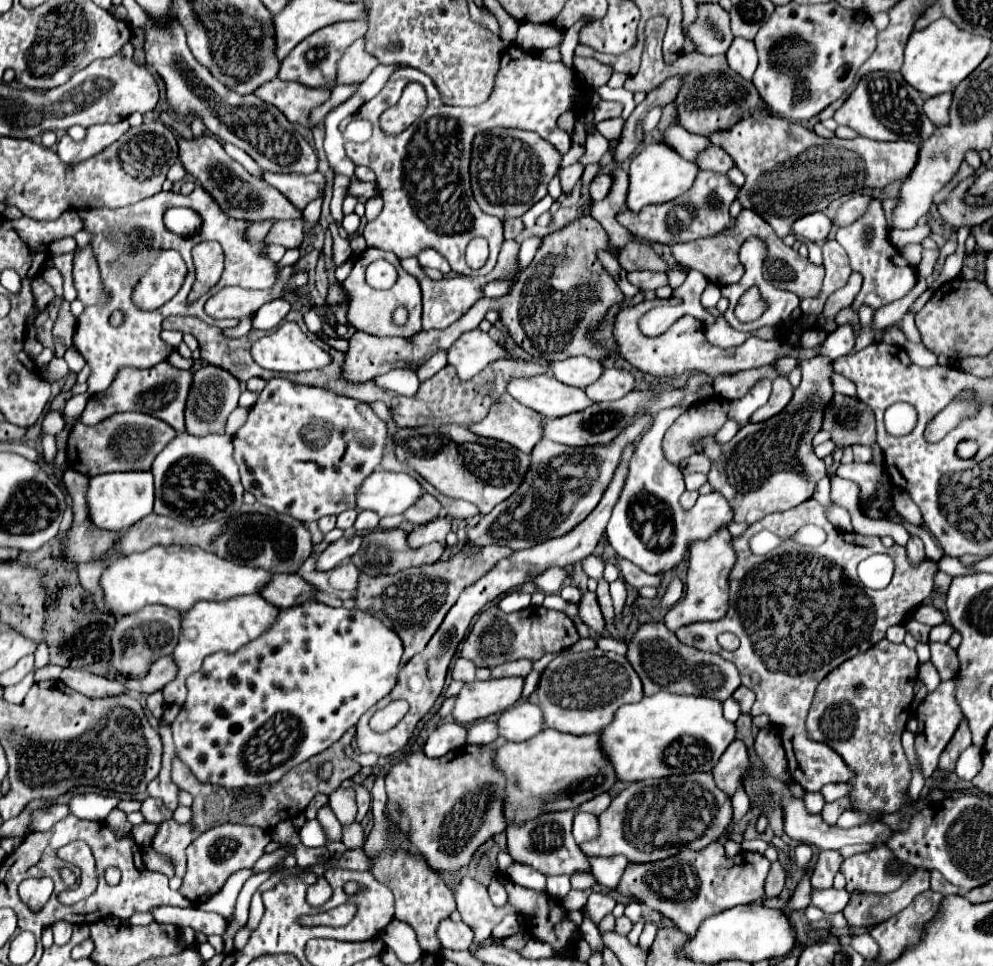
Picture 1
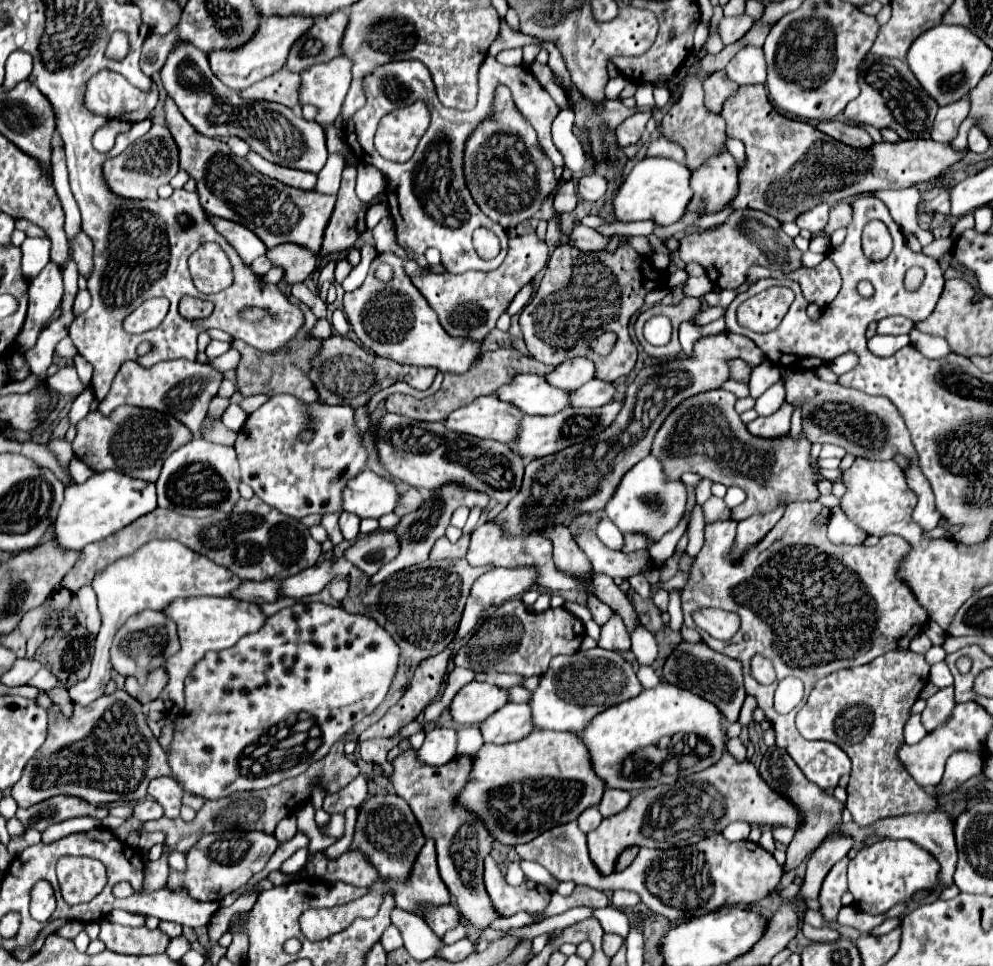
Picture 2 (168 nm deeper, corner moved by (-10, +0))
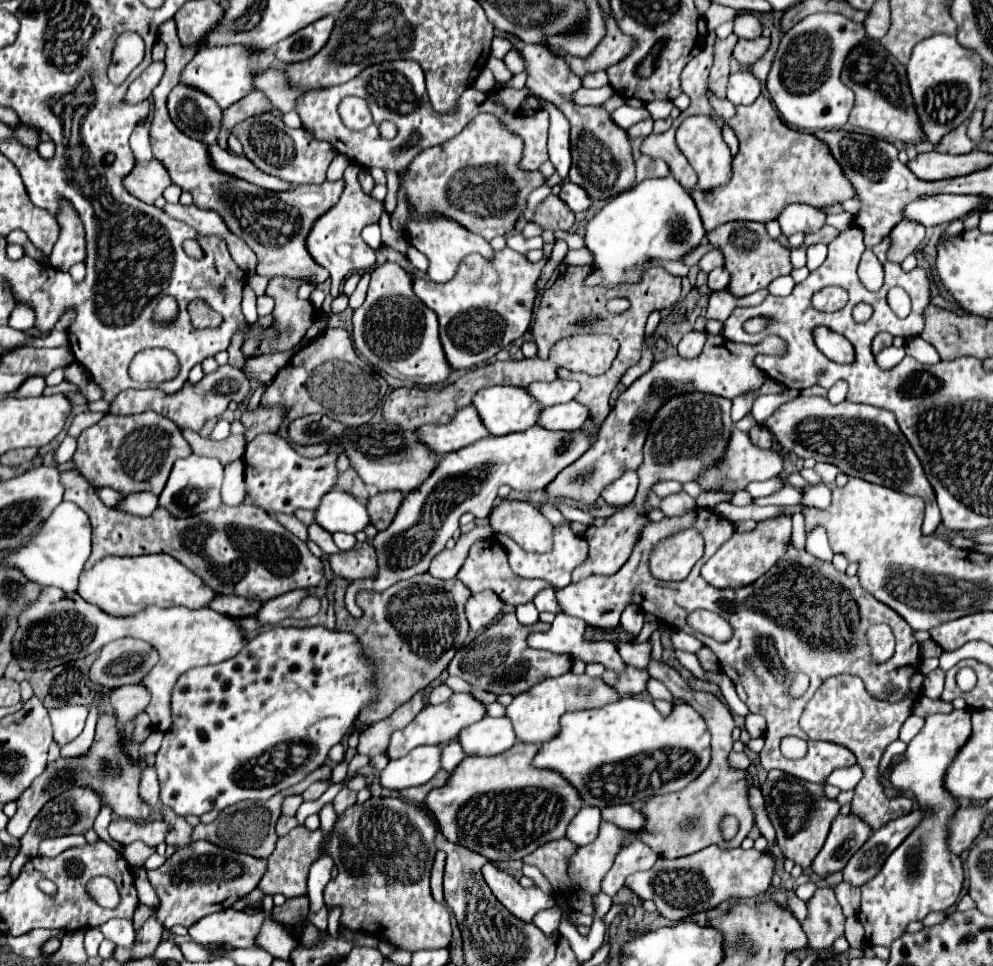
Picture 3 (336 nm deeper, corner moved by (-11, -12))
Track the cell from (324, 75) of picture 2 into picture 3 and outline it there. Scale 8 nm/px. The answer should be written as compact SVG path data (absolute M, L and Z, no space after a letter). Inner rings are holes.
M268 69L268 73L254 75L254 87L264 91L268 95L270 103L274 103L274 109L278 109L282 113L294 111L294 99L298 99L298 95L302 95L302 91L294 91L286 85L286 77L278 69Z

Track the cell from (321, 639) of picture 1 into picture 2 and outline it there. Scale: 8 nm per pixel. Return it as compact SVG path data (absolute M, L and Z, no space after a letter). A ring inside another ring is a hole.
M299 603L271 615L261 631L245 635L235 647L207 653L185 679L185 711L177 717L169 767L183 787L205 799L235 791L267 789L309 769L353 725L385 699L397 673L395 639L369 615L347 613L325 603Z

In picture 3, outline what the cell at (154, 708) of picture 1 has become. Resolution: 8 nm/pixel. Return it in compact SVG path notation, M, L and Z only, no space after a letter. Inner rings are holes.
M138 713L138 717L134 717L134 731L130 739L134 743L142 743L148 735L150 735L150 719L146 717L146 713Z

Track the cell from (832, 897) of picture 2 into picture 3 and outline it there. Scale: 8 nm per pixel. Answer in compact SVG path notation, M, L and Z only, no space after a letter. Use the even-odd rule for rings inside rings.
M818 887L808 905L808 917L802 929L808 937L808 949L826 949L844 935L844 915L830 887Z

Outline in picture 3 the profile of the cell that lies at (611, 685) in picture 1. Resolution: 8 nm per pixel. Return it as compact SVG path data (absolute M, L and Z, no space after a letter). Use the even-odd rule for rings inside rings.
M570 671L562 677L546 679L534 687L530 687L530 691L524 691L522 695L514 697L512 703L506 707L506 717L512 721L518 741L540 745L540 743L550 741L558 733L558 721L564 713L582 711L582 709L596 709L596 707L604 707L604 705L620 701L620 699L622 697L612 687L608 687L602 679L592 681L586 673L574 675Z

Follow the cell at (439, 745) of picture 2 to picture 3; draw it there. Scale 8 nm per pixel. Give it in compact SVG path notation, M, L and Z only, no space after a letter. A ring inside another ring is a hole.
M414 747L406 757L390 761L380 773L380 785L390 791L400 791L428 783L440 769L440 747Z

